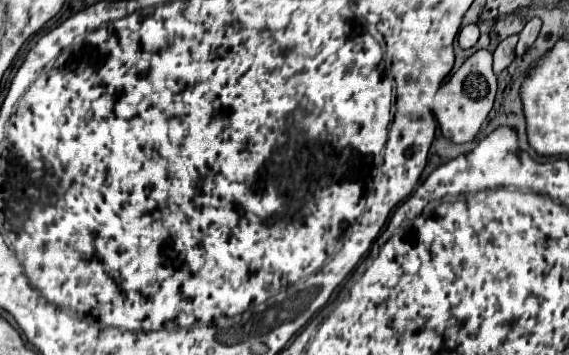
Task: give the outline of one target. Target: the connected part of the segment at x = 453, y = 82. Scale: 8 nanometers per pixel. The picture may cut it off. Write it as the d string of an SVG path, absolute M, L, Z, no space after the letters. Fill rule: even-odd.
M483 49L475 51L435 93L433 113L441 125L441 133L453 143L467 143L475 139L475 135L479 133L483 121L487 119L493 107L493 99L497 91L497 77L491 69L491 63L493 63L493 57L489 51L483 51Z

